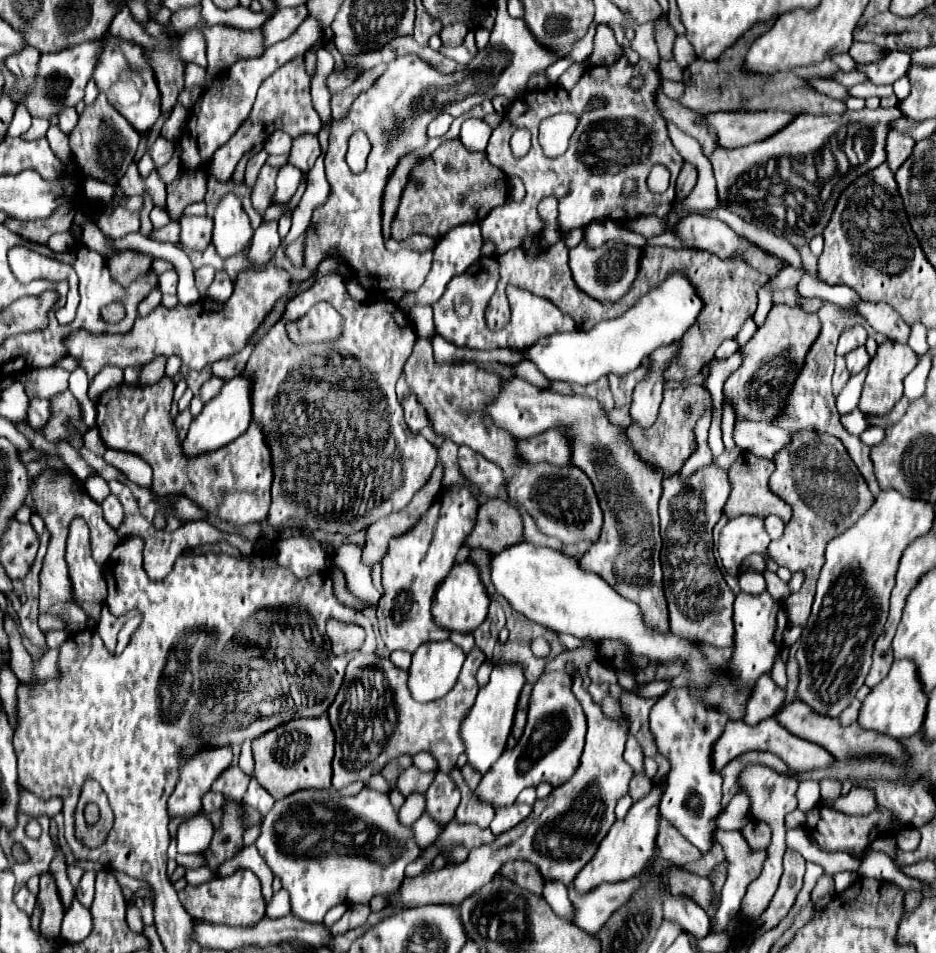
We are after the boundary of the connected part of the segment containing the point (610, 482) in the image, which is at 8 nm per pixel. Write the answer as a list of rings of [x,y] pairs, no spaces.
[[[503,379],[499,393],[485,405],[485,413],[493,419],[493,423],[501,429],[511,431],[519,439],[529,439],[533,435],[539,435],[541,431],[547,431],[549,427],[555,427],[555,423],[565,423],[569,431],[573,431],[573,465],[583,469],[585,475],[589,475],[595,493],[599,497],[599,505],[605,515],[603,531],[595,543],[591,543],[591,549],[583,555],[579,561],[581,569],[587,573],[597,573],[601,579],[605,579],[619,595],[633,601],[643,615],[643,621],[653,627],[655,631],[669,631],[669,609],[667,599],[663,593],[663,577],[661,577],[661,535],[659,535],[659,515],[657,515],[657,503],[661,497],[661,471],[641,463],[639,455],[629,447],[629,441],[621,437],[623,427],[613,425],[603,407],[585,395],[559,395],[549,389],[539,389],[523,379]]]

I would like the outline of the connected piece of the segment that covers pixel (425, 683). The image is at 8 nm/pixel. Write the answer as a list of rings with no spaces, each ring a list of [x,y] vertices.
[[[449,639],[423,643],[413,653],[413,661],[409,667],[409,691],[411,691],[413,699],[419,703],[427,703],[427,701],[433,701],[433,699],[447,695],[459,677],[463,661],[465,661],[465,653],[461,651],[461,647],[457,647]]]

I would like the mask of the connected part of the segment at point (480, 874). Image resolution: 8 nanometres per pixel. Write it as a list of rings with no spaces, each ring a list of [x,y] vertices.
[[[577,669],[573,671],[573,693],[581,701],[589,725],[585,751],[581,755],[577,773],[567,783],[553,789],[545,799],[537,799],[531,815],[525,821],[509,829],[505,835],[499,835],[493,843],[473,849],[463,863],[423,871],[417,877],[405,877],[401,887],[387,895],[389,907],[407,909],[421,905],[461,905],[467,897],[489,883],[503,863],[515,859],[535,863],[543,879],[557,879],[565,885],[571,885],[575,875],[595,855],[599,843],[615,823],[615,805],[629,793],[629,783],[635,775],[623,759],[625,741],[629,735],[629,719],[609,719],[601,711],[601,705],[593,703],[593,697],[583,687],[583,677]]]

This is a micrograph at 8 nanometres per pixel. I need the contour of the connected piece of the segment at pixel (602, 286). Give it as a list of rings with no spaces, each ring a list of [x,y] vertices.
[[[581,241],[575,249],[569,251],[569,267],[573,271],[573,281],[581,291],[591,295],[599,301],[617,301],[625,295],[629,289],[629,283],[633,283],[633,275],[637,273],[641,249],[627,245],[623,241],[611,241],[605,243],[599,249],[589,249],[585,241]]]

